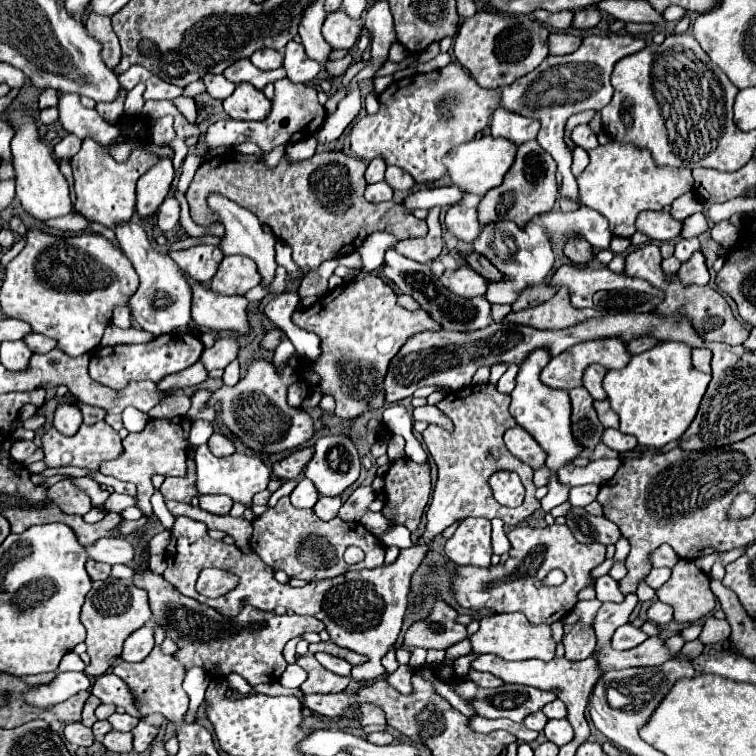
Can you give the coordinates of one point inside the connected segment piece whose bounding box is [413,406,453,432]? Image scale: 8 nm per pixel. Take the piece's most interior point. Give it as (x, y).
(431, 414)

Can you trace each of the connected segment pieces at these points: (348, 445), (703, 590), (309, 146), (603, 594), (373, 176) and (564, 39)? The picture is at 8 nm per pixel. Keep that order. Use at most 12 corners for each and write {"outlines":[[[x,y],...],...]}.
{"outlines":[[[323,436],[305,468],[321,496],[339,496],[359,478],[349,438]],[[679,560],[657,598],[693,624],[715,608],[709,576]],[[315,138],[287,146],[287,160],[311,158],[317,150]],[[611,576],[595,580],[599,602],[623,602],[623,592]],[[383,158],[369,162],[365,170],[367,184],[383,180],[385,162]],[[571,32],[549,36],[549,54],[571,54],[581,38]]]}

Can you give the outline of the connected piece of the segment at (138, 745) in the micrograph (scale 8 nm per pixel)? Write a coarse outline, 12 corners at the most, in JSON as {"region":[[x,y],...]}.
{"region":[[153,713],[131,730],[133,750],[145,752],[157,738],[163,716]]}

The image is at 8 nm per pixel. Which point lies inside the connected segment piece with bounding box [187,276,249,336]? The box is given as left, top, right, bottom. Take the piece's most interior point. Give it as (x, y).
(210, 311)

